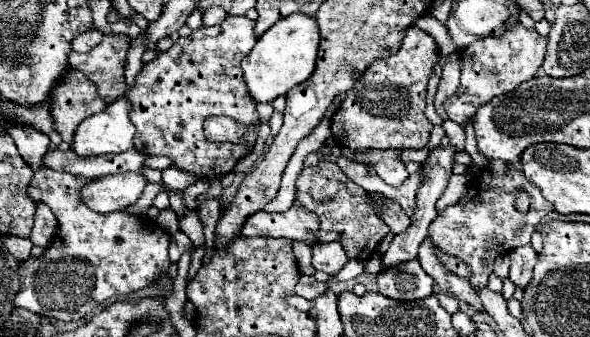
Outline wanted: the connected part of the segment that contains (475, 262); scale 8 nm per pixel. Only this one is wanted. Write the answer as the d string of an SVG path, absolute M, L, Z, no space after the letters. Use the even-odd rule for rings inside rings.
M501 160L489 162L487 168L489 170L481 170L481 176L487 174L487 178L477 178L473 190L467 190L467 194L457 204L447 206L445 212L437 216L429 226L433 242L445 254L463 260L471 268L469 282L475 292L487 288L487 280L493 272L495 258L515 250L517 246L529 244L537 224L554 211L553 205L541 196L541 190L525 180L525 174L521 170L513 170ZM517 190L527 190L533 198L533 206L527 214L517 212L513 206Z

